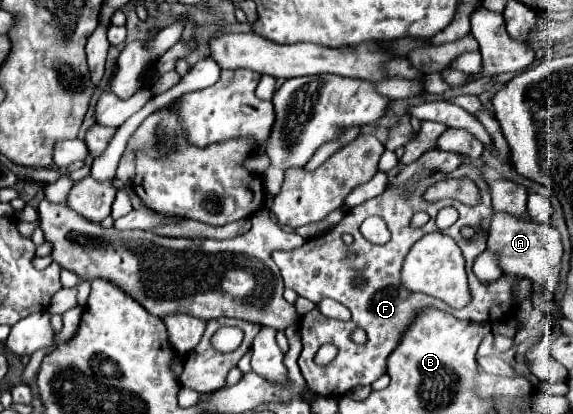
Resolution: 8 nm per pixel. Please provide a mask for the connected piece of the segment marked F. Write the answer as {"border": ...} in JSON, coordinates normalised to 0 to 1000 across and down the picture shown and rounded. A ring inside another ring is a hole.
{"border":[[[801,401],[791,420],[777,425],[770,415],[756,420],[752,430],[731,440],[731,454],[728,464],[717,473],[717,478],[703,478],[696,459],[686,459],[686,454],[675,454],[665,473],[651,478],[651,483],[640,483],[637,493],[609,507],[599,531],[581,546],[574,560],[567,560],[564,570],[553,570],[553,575],[543,575],[536,580],[529,594],[508,604],[508,609],[494,609],[494,604],[483,604],[476,609],[476,633],[487,643],[490,662],[494,662],[494,676],[497,676],[497,691],[515,700],[522,715],[543,725],[546,734],[553,734],[557,725],[564,720],[581,720],[588,729],[595,729],[599,739],[609,744],[613,754],[613,778],[599,778],[599,773],[588,773],[588,768],[571,768],[564,763],[553,744],[546,744],[543,754],[536,754],[529,768],[525,768],[525,826],[529,826],[529,845],[522,855],[522,889],[525,889],[525,903],[536,923],[536,932],[557,952],[557,957],[574,957],[574,961],[595,961],[602,957],[609,942],[616,942],[620,932],[637,932],[637,928],[651,928],[665,903],[672,903],[672,865],[679,860],[679,850],[693,836],[703,797],[710,792],[710,783],[717,778],[717,768],[724,763],[724,754],[738,739],[759,739],[759,744],[770,744],[770,749],[780,749],[784,758],[791,758],[794,768],[801,773],[822,773],[822,778],[853,778],[857,773],[857,749],[864,739],[864,763],[867,773],[874,768],[888,768],[895,758],[895,686],[899,686],[899,667],[885,667],[878,662],[867,681],[860,686],[839,686],[829,662],[825,662],[825,633],[829,623],[836,618],[836,609],[846,604],[846,585],[850,585],[850,556],[853,556],[853,536],[857,536],[857,473],[853,473],[853,454],[850,454],[850,440],[839,430],[839,415],[832,411],[832,401]],[[777,430],[822,430],[829,435],[832,454],[839,454],[839,488],[829,493],[829,498],[812,498],[812,493],[801,493],[798,483],[766,483],[766,488],[745,488],[738,478],[738,464],[756,449],[759,440],[766,435],[777,435]],[[777,498],[791,498],[798,512],[801,512],[801,527],[798,536],[777,556],[780,570],[787,570],[808,604],[808,618],[815,628],[815,667],[818,667],[818,696],[822,696],[822,729],[805,744],[805,749],[791,749],[787,739],[780,739],[777,729],[770,725],[759,725],[745,710],[721,710],[721,705],[710,705],[707,696],[700,696],[700,676],[696,676],[696,652],[700,652],[700,638],[703,638],[703,623],[707,614],[714,609],[714,599],[742,565],[749,560],[763,560],[763,546],[759,546],[759,522],[770,502]],[[724,512],[749,512],[752,531],[731,551],[731,556],[721,556],[714,546],[717,536],[717,522]],[[640,522],[665,522],[672,536],[675,536],[675,551],[682,560],[682,580],[668,594],[658,594],[658,589],[647,589],[640,585],[630,560],[627,560],[627,546],[630,536],[640,527]],[[812,546],[822,546],[829,551],[829,570],[825,575],[808,575],[805,556]],[[595,565],[613,565],[616,570],[616,589],[606,594],[599,580],[595,580]],[[623,671],[634,671],[634,686],[620,691],[620,676]],[[616,787],[627,787],[640,802],[640,831],[634,836],[623,836],[609,821],[609,802]],[[564,831],[581,831],[588,836],[588,860],[578,879],[571,884],[557,884],[550,879],[550,855],[553,845],[564,836]]]}

